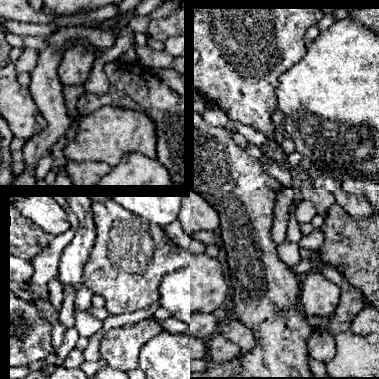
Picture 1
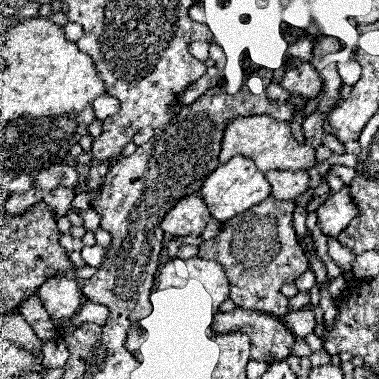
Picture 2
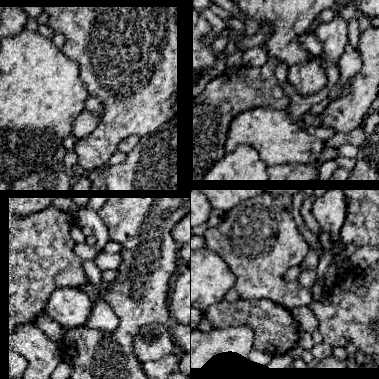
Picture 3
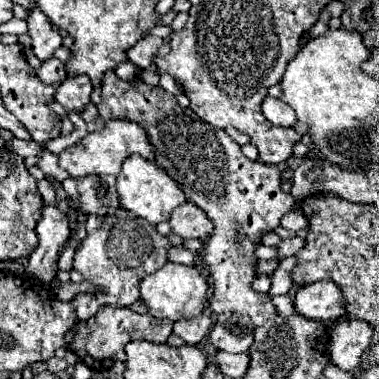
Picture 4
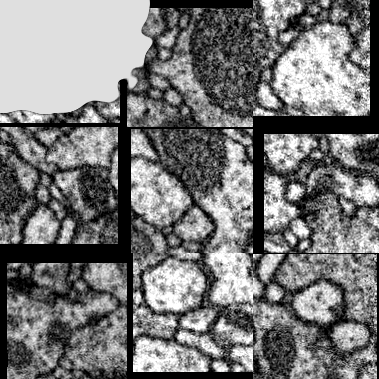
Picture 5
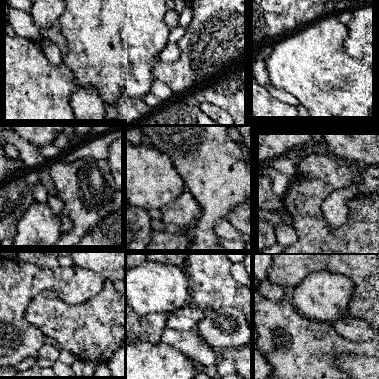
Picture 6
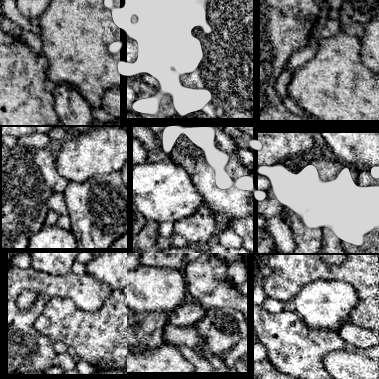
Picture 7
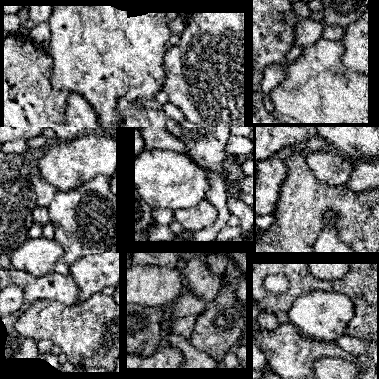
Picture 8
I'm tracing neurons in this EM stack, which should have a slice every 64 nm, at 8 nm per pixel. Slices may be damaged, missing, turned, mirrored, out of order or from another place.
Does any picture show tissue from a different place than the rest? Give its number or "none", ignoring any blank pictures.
none

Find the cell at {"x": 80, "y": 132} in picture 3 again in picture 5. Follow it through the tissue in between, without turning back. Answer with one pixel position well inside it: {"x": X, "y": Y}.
{"x": 266, "y": 97}

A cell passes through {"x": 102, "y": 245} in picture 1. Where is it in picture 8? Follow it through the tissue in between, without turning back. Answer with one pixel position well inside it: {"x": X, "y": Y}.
{"x": 94, "y": 274}

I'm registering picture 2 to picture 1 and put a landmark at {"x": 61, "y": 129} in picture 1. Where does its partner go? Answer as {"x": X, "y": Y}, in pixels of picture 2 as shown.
{"x": 311, "y": 134}

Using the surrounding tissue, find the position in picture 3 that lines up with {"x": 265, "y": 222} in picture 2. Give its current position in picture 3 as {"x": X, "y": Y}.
{"x": 266, "y": 211}

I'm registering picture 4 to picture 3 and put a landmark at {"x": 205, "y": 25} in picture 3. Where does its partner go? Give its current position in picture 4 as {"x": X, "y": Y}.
{"x": 176, "y": 35}

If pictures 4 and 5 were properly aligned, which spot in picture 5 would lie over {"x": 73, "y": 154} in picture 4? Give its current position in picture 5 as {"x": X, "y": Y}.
{"x": 64, "y": 145}

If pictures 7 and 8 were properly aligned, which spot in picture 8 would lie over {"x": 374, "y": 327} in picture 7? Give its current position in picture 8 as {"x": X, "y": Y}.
{"x": 370, "y": 337}

